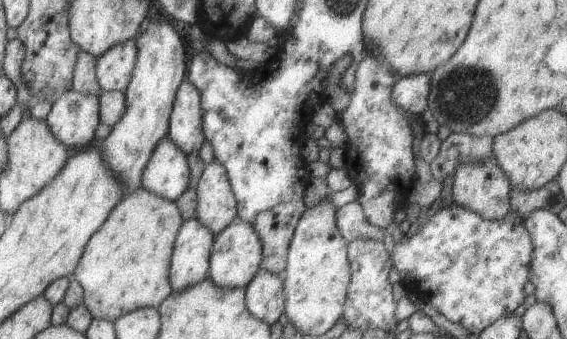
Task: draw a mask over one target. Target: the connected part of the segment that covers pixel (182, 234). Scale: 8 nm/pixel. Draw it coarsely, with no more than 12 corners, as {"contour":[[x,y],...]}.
{"contour":[[196,217],[183,222],[170,267],[173,291],[210,277],[215,238]]}

